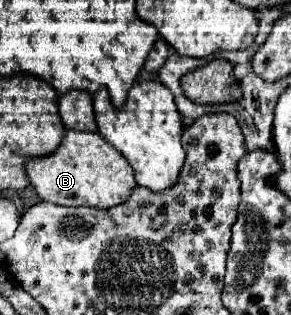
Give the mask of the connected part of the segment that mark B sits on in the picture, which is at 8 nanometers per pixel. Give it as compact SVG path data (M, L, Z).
M67 130L51 156L27 158L25 172L41 200L63 206L111 208L125 202L135 186L133 168L99 132Z

